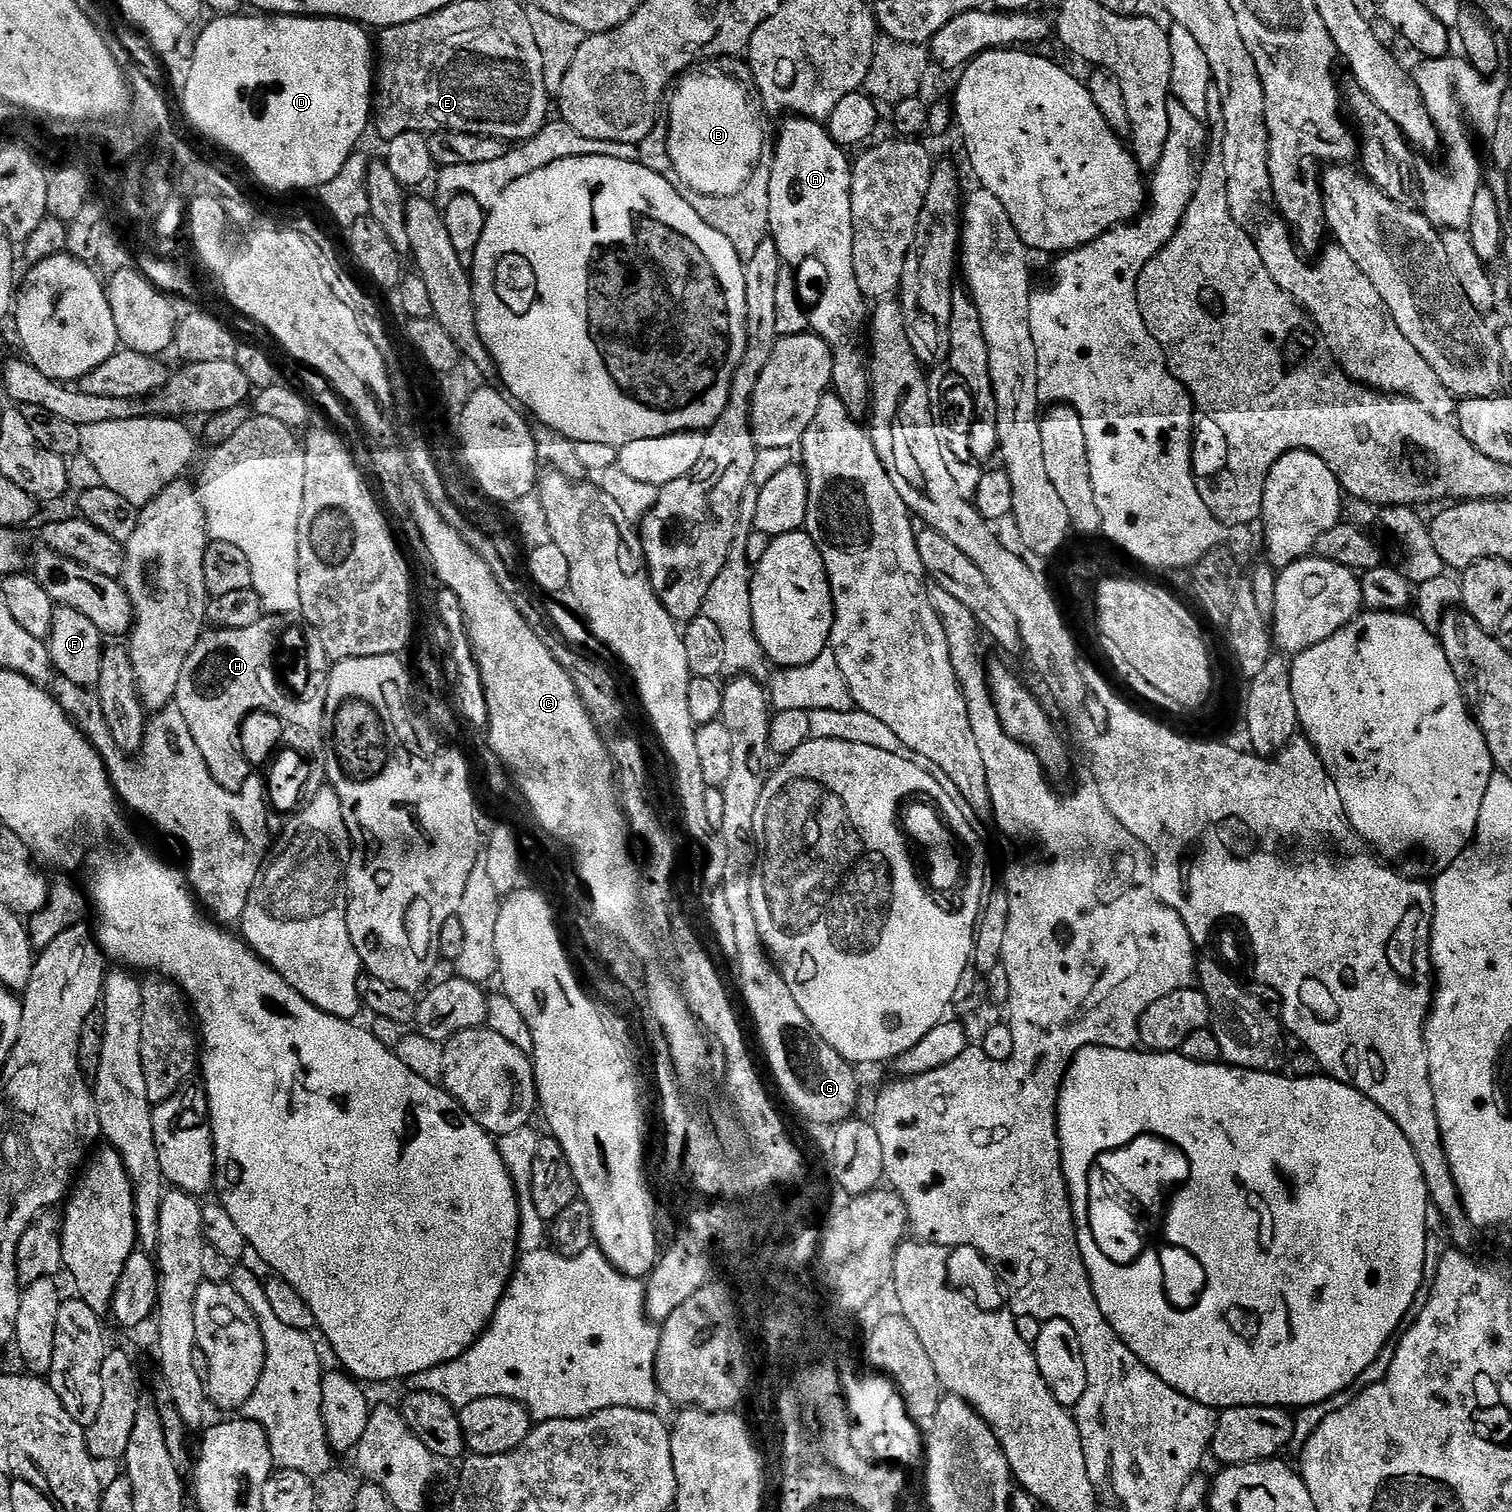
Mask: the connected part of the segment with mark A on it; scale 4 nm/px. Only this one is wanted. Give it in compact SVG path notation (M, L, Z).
M789 115L788 120L780 128L780 137L776 140L776 153L771 153L770 167L766 177L766 193L769 196L769 224L768 230L770 238L778 246L778 254L781 261L785 265L800 264L803 260L817 260L818 263L824 267L824 293L820 296L820 301L817 302L813 308L808 312L808 323L811 331L817 336L824 339L830 354L832 355L832 383L831 387L836 393L836 397L843 402L846 410L852 415L852 419L860 422L869 415L870 412L870 372L866 367L866 308L864 312L864 304L866 305L866 298L862 294L862 290L858 286L858 280L854 278L854 260L852 258L852 211L850 210L850 182L852 181L852 164L850 163L850 156L843 147L840 147L832 140L831 134L823 123L814 120L805 120L803 116Z

